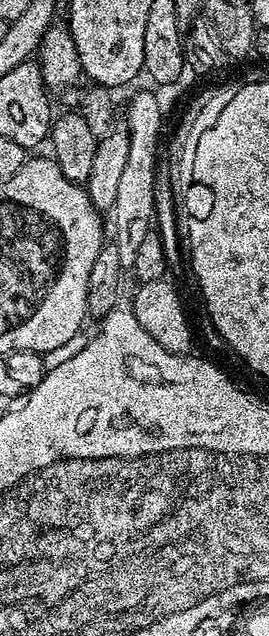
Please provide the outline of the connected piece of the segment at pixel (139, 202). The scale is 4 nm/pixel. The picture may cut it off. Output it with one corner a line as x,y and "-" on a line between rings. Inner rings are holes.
142,90
138,93
136,93
129,106
128,110
126,112
126,124
128,127
126,127
126,133
128,136
128,143
130,144
129,149
129,155
127,156
125,169
122,172
121,175
121,182
118,183
118,191
117,191
117,199
115,201
115,204
112,209
112,216
114,216
114,244
118,248
118,258
119,258
119,264
122,268
127,267
132,261
134,261
135,257
138,254
139,245
142,244
143,237
146,236
147,232
151,230
153,227
154,221
155,221
155,200
154,200
154,188
155,188
155,180
157,178
157,171
158,171
158,164
156,164
157,158
160,158
160,152
158,156
158,144
160,142
160,134
162,132
162,108
160,106
159,100
148,90

